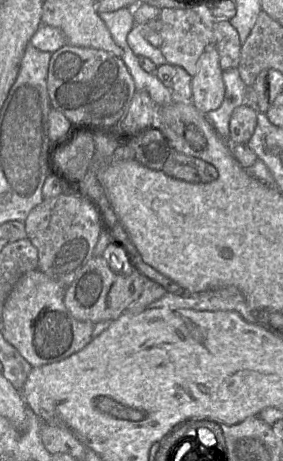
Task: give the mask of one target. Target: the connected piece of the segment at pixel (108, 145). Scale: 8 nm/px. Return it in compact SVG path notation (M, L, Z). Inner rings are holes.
M79 123L68 137L55 144L52 152L54 168L64 172L82 191L93 197L103 210L109 209L113 214L113 207L97 179L97 174L116 160L136 160L150 169L163 170L175 179L190 183L200 182L199 174L193 166L175 160L161 128L153 123L134 131L124 131L117 126Z

